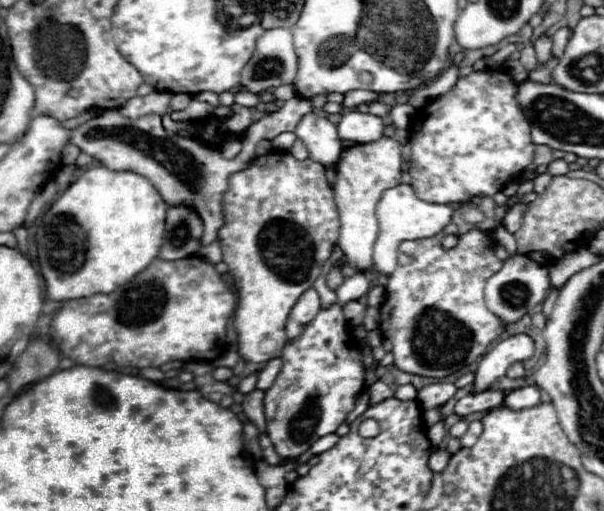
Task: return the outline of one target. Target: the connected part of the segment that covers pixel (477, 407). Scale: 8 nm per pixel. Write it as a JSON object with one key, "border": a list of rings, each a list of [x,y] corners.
{"border":[[[486,390],[480,394],[468,394],[462,400],[458,400],[456,404],[456,414],[464,416],[472,416],[472,414],[484,414],[492,408],[498,408],[504,404],[504,396],[508,396],[508,392],[512,390]]]}

